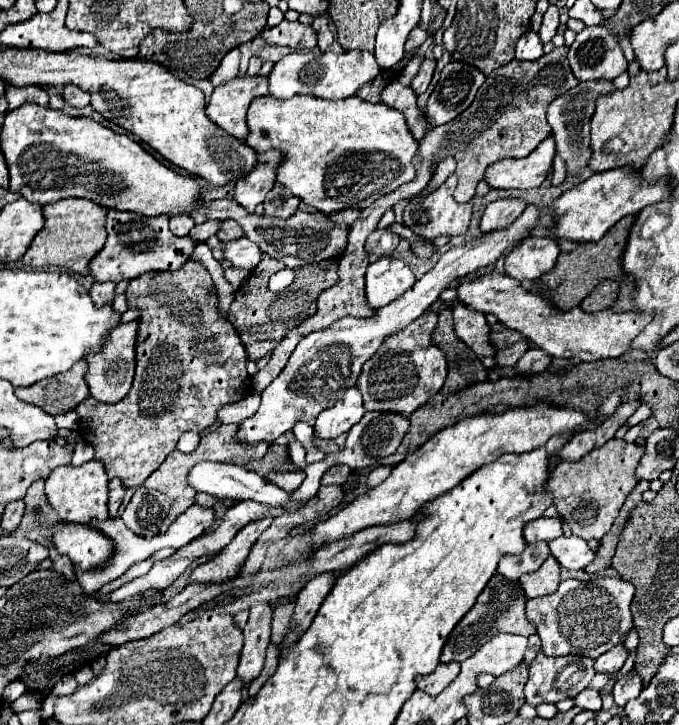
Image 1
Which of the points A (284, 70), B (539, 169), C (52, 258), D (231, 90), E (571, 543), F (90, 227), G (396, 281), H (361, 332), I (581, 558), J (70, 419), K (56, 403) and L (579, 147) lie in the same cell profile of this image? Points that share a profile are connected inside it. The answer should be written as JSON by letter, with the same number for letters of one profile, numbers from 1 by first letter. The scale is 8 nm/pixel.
{"A":1,"B":2,"C":3,"D":4,"E":5,"F":3,"G":6,"H":7,"I":5,"J":8,"K":9,"L":10}

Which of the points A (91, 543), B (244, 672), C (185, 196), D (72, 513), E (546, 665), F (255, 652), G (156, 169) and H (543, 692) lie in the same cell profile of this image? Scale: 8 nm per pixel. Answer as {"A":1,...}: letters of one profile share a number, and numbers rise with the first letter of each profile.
{"A":1,"B":2,"C":3,"D":4,"E":5,"F":2,"G":3,"H":5}

